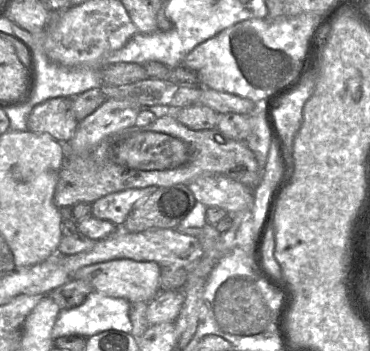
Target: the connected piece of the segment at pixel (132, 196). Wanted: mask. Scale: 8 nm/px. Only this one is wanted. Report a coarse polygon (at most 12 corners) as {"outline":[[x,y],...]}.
{"outline":[[149,186],[106,195],[92,216],[121,227],[131,210],[158,189]]}

